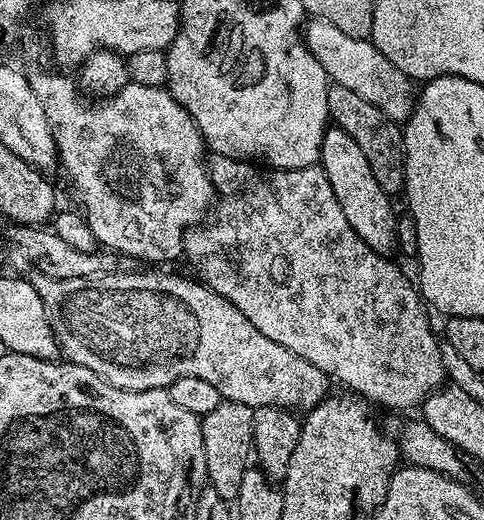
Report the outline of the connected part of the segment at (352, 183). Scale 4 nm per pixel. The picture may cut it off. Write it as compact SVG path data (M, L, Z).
M331 126L323 135L321 150L319 151L319 164L329 178L329 186L333 186L333 194L337 194L337 202L341 202L341 210L349 221L349 226L375 252L391 254L396 251L395 222L397 212L391 209L392 197L388 196L377 178L373 178L373 170L369 170L369 162L365 159L361 146L345 134L345 130Z

